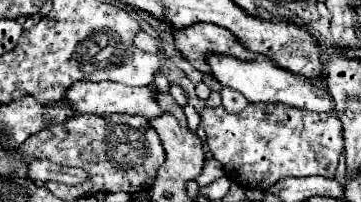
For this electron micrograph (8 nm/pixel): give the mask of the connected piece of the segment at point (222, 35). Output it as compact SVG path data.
M199 23L197 27L189 27L189 31L175 31L177 49L185 55L185 59L191 61L195 69L201 73L211 75L209 63L203 57L209 55L233 55L243 61L253 61L255 55L233 37L231 31L225 31L223 27L213 27L209 23Z

